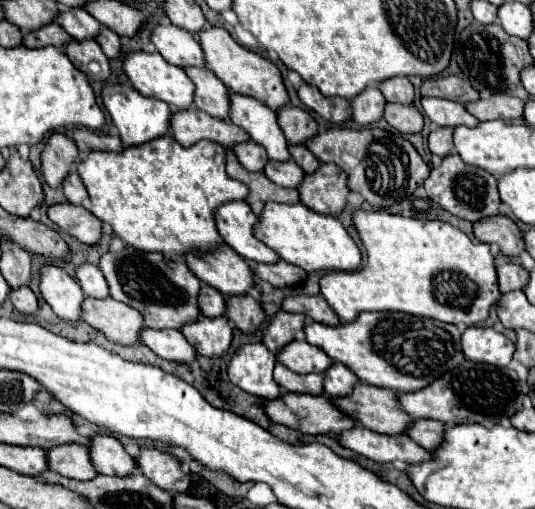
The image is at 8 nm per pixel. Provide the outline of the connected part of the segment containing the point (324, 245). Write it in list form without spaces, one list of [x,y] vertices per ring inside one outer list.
[[[267,203],[259,223],[255,225],[255,237],[271,247],[279,257],[291,265],[313,271],[357,271],[361,267],[361,249],[355,245],[347,229],[337,217],[319,215],[303,203]]]

